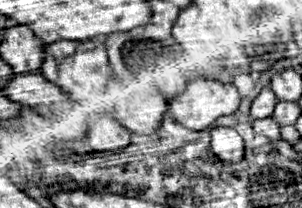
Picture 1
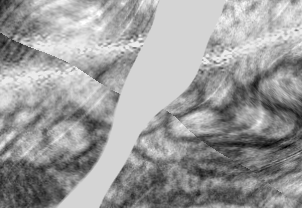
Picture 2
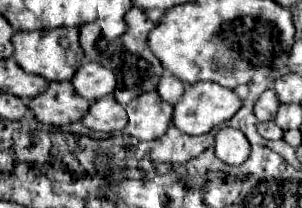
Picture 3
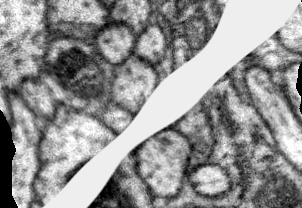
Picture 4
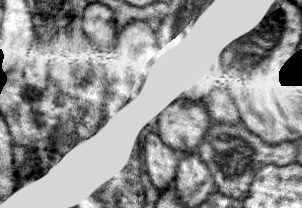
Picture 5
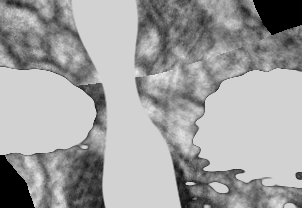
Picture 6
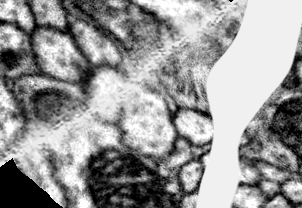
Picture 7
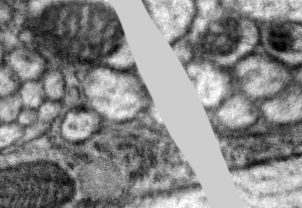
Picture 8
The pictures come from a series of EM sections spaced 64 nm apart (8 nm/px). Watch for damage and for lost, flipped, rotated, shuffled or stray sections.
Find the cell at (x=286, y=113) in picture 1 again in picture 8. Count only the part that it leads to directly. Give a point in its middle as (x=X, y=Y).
(x=34, y=95)

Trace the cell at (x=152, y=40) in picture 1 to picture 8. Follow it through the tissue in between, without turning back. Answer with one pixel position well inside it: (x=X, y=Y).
(x=223, y=38)

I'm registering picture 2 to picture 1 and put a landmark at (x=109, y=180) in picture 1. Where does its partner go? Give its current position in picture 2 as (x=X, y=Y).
(x=217, y=188)

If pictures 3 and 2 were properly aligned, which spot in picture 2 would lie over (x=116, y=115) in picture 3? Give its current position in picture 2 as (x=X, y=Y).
(x=190, y=119)

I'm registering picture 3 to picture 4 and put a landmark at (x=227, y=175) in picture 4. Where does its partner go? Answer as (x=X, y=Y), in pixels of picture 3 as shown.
(x=226, y=160)

